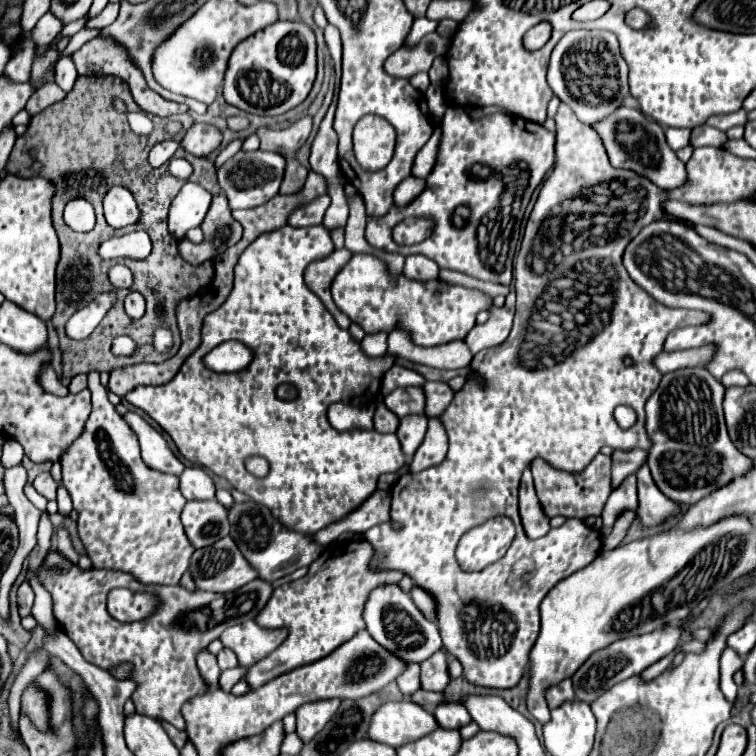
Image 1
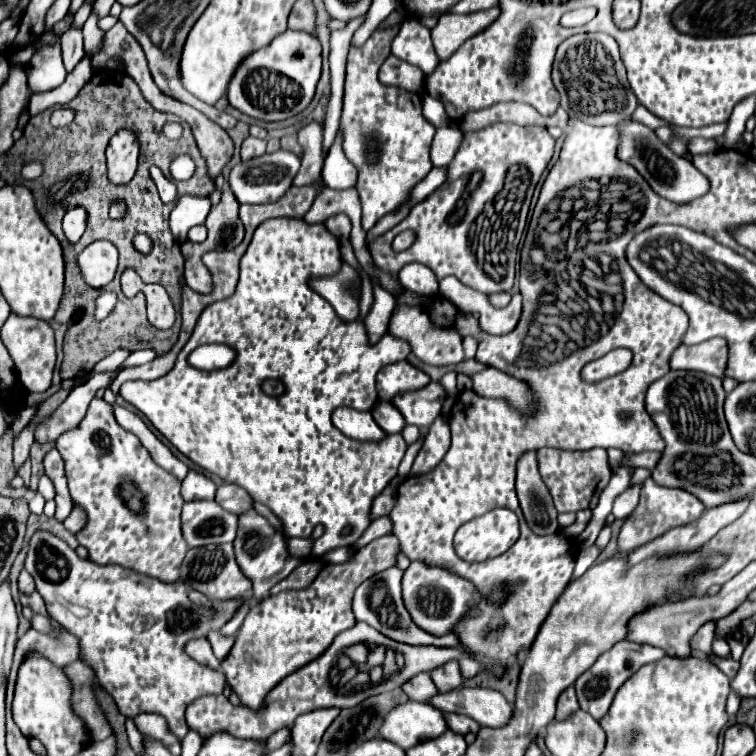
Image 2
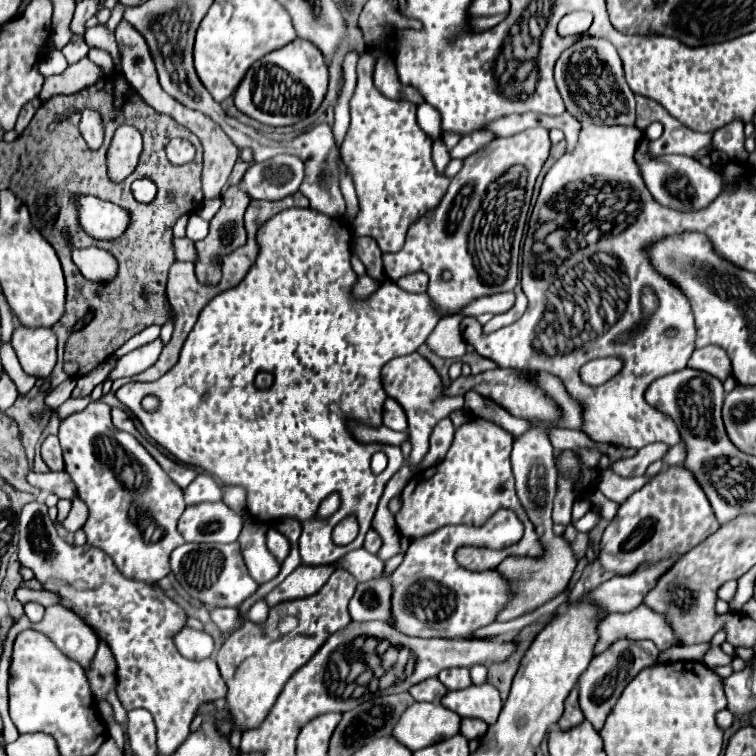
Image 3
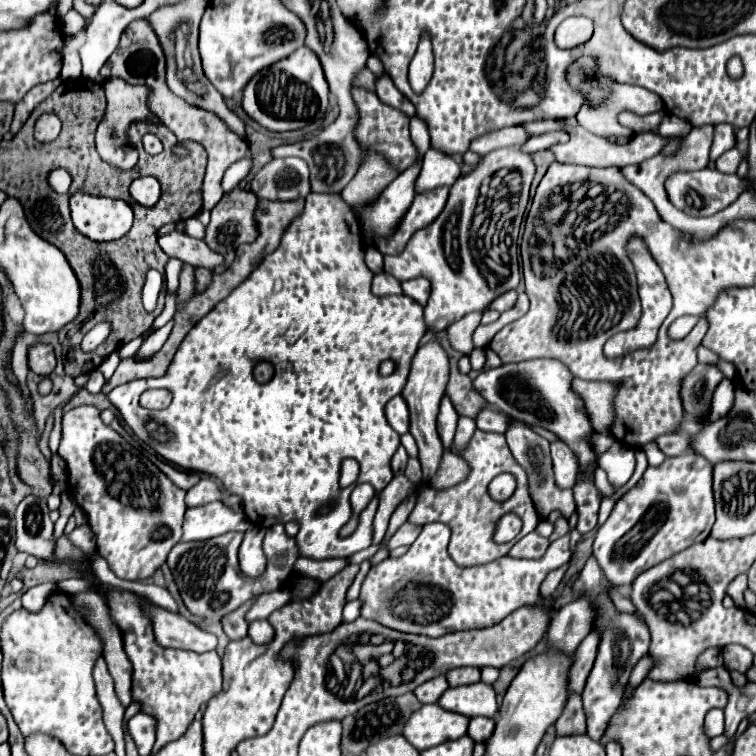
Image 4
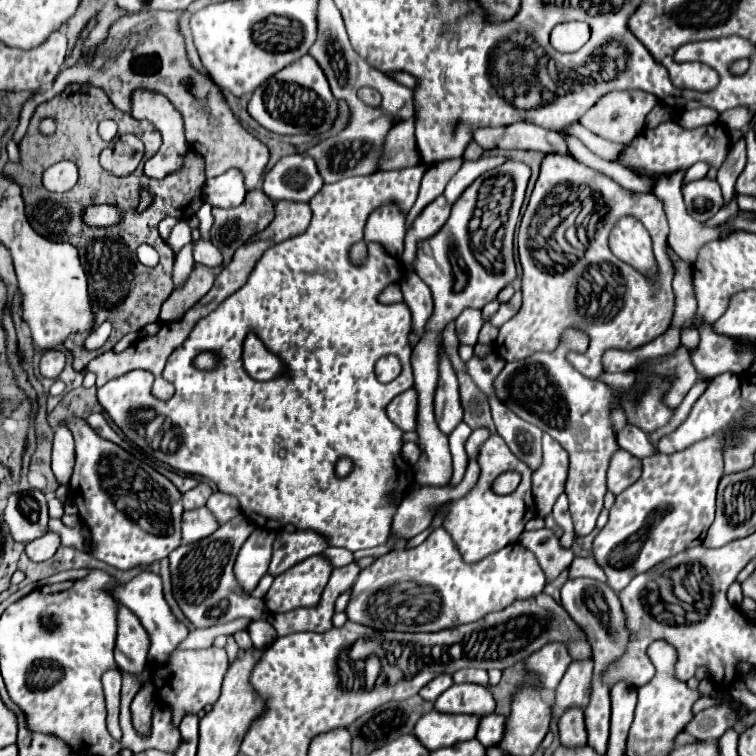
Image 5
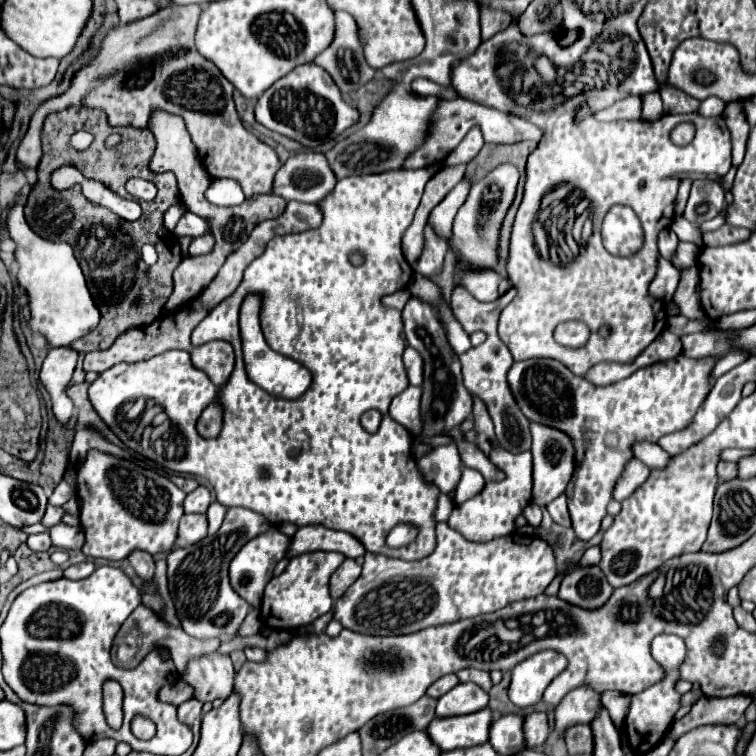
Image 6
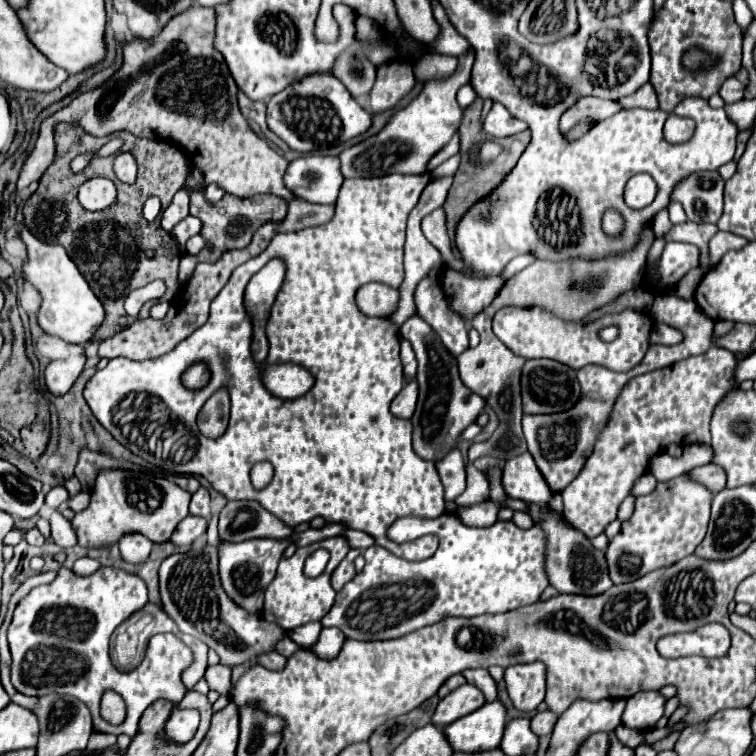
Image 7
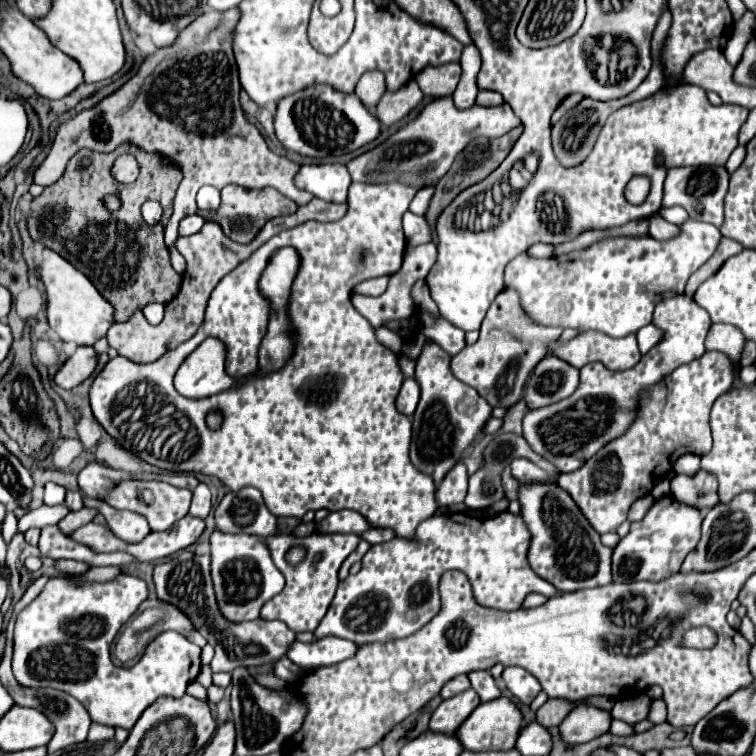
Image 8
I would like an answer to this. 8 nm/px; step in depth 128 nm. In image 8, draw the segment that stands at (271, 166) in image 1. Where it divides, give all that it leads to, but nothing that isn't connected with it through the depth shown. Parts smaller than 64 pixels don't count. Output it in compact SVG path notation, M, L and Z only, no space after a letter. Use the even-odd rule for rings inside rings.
M310 164L296 174L296 186L326 202L346 202L352 178L342 164Z

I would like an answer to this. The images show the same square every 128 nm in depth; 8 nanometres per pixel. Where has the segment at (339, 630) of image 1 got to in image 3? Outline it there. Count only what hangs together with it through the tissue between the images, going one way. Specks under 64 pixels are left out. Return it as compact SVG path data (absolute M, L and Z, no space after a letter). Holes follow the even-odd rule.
M370 528L370 530L368 530L368 534L366 534L366 542L364 542L364 548L366 548L368 552L376 554L380 546L382 546L382 538L380 538L380 534L378 534L374 528ZM336 568L330 580L316 594L300 600L282 602L270 608L268 620L262 626L246 620L226 638L220 652L216 654L216 662L220 664L220 674L228 686L226 704L230 720L226 720L224 712L212 716L212 722L224 738L230 738L234 728L246 732L258 728L264 722L264 716L268 716L272 704L276 704L276 698L280 696L290 676L312 658L312 654L324 644L324 640L332 632L344 628L350 622L350 614L346 614L346 608L356 586L356 578L350 572ZM286 616L298 618L298 626L290 632L280 632L280 620Z

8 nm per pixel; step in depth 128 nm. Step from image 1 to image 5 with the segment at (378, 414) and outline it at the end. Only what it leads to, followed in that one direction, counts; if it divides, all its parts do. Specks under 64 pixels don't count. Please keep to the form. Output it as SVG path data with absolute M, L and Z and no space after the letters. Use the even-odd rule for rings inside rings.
M414 388L402 392L388 404L388 418L404 432L416 432L416 416L418 416L418 400Z

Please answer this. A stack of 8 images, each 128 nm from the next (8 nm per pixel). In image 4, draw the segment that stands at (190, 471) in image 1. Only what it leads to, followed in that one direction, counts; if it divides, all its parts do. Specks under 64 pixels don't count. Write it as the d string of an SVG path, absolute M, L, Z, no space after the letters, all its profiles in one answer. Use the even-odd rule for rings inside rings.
M202 478L194 488L190 488L186 492L186 506L188 508L202 506L202 504L208 504L208 502L214 502L220 498L222 498L222 490L218 488L218 484L210 478Z

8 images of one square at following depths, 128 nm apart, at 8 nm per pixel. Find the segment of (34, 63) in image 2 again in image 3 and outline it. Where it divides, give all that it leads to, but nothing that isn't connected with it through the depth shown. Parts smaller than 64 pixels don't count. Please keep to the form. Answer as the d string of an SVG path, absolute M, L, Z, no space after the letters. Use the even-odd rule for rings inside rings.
M50 52L50 58L42 58L40 64L40 72L44 76L52 76L52 74L62 74L66 70L68 62L64 58L54 58L54 52Z

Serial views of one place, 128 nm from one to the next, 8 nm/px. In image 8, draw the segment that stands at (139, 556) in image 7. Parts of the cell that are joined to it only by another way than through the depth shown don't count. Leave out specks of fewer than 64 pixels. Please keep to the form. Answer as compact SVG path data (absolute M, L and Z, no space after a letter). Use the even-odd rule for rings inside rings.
M96 500L94 506L96 506L96 510L100 510L104 514L110 530L122 540L140 542L150 532L148 520L144 520L144 516L140 516L138 512L118 510L118 508L112 508L110 504L104 504L100 500Z

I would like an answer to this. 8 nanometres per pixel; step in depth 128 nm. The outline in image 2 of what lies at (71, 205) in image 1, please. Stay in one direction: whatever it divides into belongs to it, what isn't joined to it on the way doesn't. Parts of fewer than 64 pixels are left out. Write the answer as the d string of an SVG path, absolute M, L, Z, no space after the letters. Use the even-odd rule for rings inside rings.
M72 208L68 210L62 221L63 232L70 243L76 243L84 234L86 228L86 210Z

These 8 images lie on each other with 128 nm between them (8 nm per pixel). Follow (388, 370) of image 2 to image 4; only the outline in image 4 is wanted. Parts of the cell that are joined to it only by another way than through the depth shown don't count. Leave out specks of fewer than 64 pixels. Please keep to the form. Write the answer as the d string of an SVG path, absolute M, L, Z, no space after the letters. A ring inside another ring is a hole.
M432 336L430 342L422 344L412 360L412 370L408 376L408 384L402 390L402 396L408 404L410 410L410 434L416 438L418 444L418 460L422 464L422 476L424 482L428 482L440 468L442 462L442 454L444 454L444 446L442 440L436 432L436 416L438 416L438 408L440 408L440 400L446 392L446 382L448 382L448 354L442 348L442 344L438 342L436 336Z

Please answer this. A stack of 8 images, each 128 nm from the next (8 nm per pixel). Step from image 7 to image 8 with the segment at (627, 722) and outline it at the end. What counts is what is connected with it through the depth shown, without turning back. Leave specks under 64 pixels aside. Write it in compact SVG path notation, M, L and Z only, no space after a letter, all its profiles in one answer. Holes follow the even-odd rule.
M646 694L628 696L624 700L616 700L616 704L612 708L612 716L618 720L624 720L628 724L634 724L648 716L648 706L650 706L650 698Z

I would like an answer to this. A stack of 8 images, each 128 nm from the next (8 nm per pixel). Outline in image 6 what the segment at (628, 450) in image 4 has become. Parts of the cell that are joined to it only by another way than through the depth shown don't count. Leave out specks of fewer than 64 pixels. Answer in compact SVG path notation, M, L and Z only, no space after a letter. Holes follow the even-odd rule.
M635 457L628 462L622 474L622 478L618 480L616 488L614 488L614 498L618 502L626 500L628 496L632 496L632 492L636 488L640 488L650 475L647 467L643 467L643 463Z

